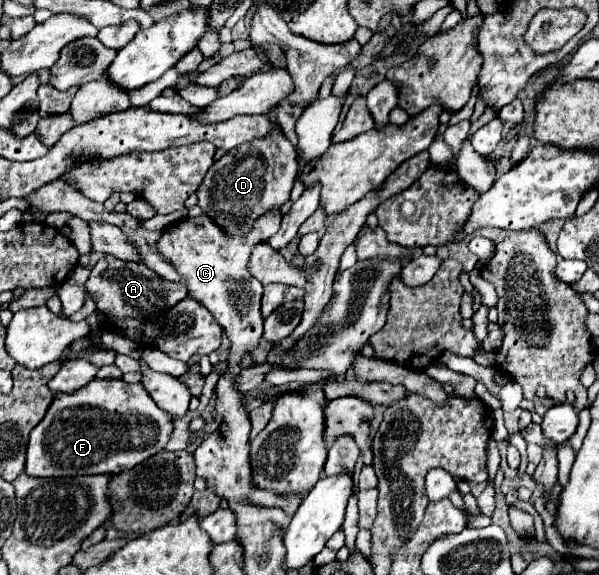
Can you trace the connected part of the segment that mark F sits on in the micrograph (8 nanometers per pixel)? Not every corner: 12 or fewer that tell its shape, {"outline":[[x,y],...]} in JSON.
{"outline":[[142,384],[56,392],[24,472],[126,472],[174,418]]}

